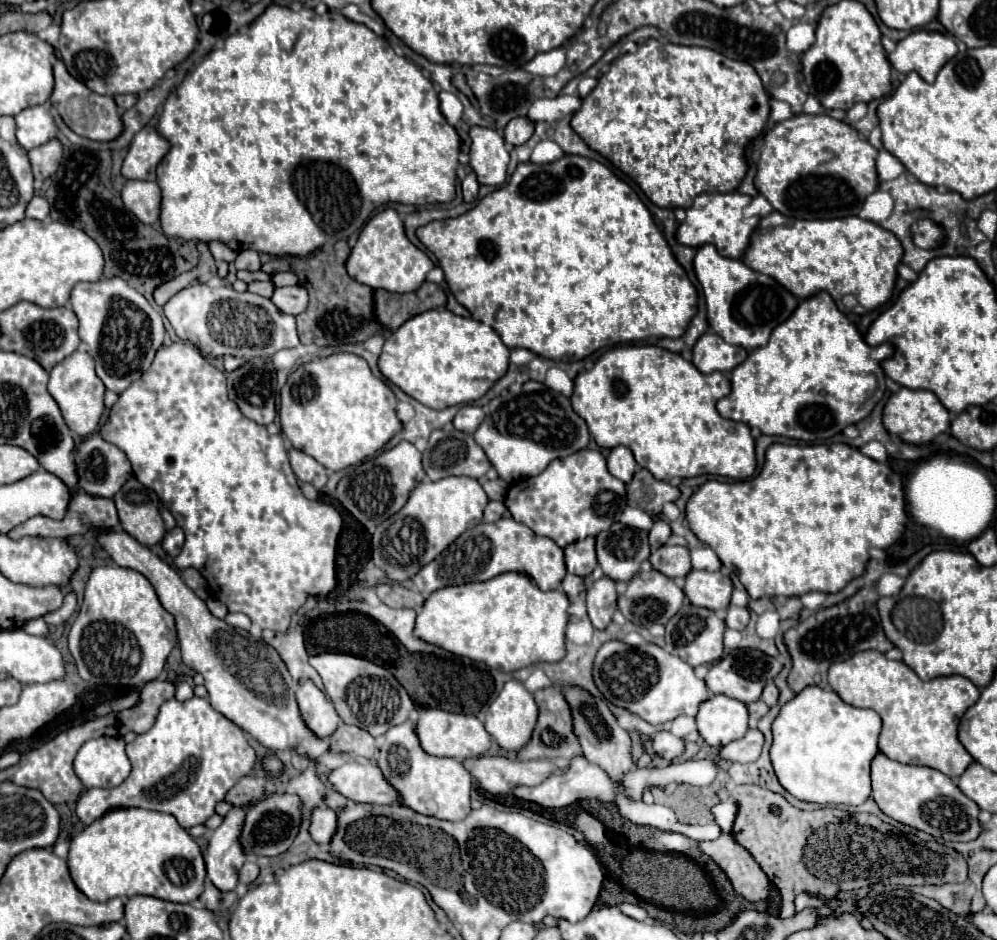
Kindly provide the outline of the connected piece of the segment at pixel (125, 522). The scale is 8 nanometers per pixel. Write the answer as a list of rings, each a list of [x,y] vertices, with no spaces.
[[[131,477],[117,491],[113,501],[117,505],[123,531],[143,545],[157,545],[163,539],[165,525],[159,515],[159,497],[153,489],[147,489]]]

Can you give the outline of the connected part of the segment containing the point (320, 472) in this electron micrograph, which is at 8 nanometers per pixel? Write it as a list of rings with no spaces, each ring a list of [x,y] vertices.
[[[289,449],[289,459],[291,459],[291,469],[301,483],[311,483],[317,489],[321,489],[327,483],[325,467],[319,465],[313,457],[297,449]]]

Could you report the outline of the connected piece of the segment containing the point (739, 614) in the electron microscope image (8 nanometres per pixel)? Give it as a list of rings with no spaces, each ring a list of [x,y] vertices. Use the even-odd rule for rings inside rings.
[[[729,605],[727,613],[725,613],[725,625],[729,629],[737,629],[743,631],[749,623],[749,609],[747,607],[737,607],[737,605]]]

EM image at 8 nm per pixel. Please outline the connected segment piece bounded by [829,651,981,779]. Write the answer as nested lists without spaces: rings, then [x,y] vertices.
[[[859,651],[847,661],[829,667],[831,689],[853,707],[869,707],[883,719],[879,751],[893,761],[907,765],[925,765],[957,779],[971,755],[957,739],[961,715],[979,699],[979,689],[963,675],[937,677],[923,681],[903,661],[891,661],[879,651]]]

